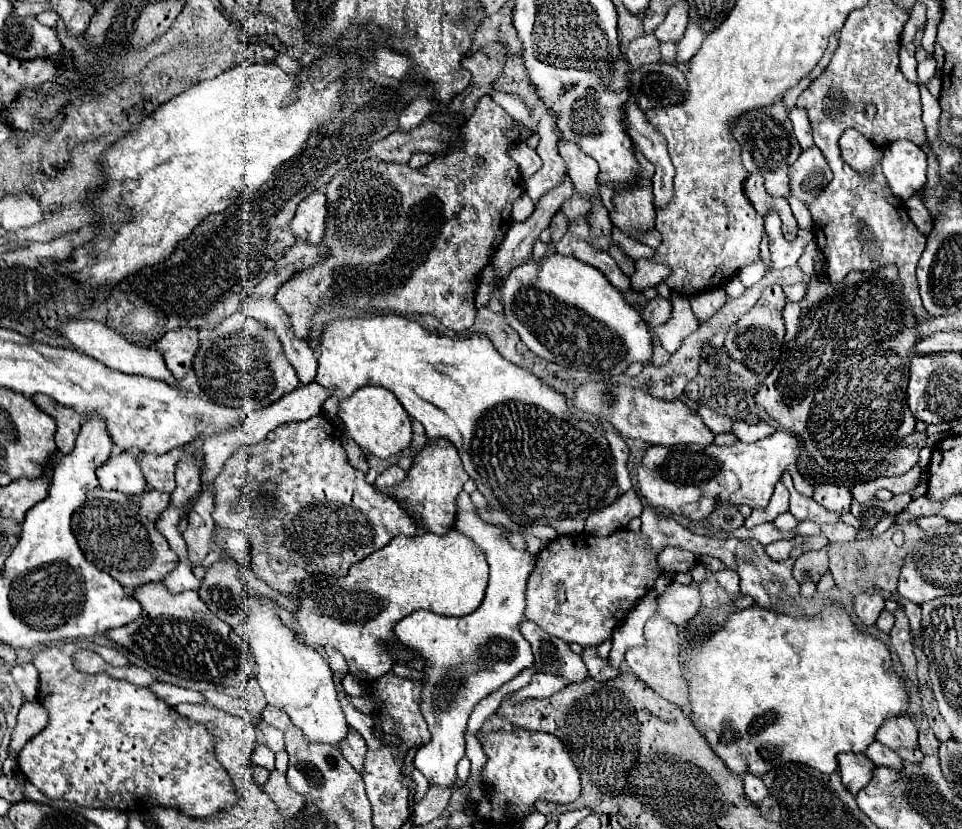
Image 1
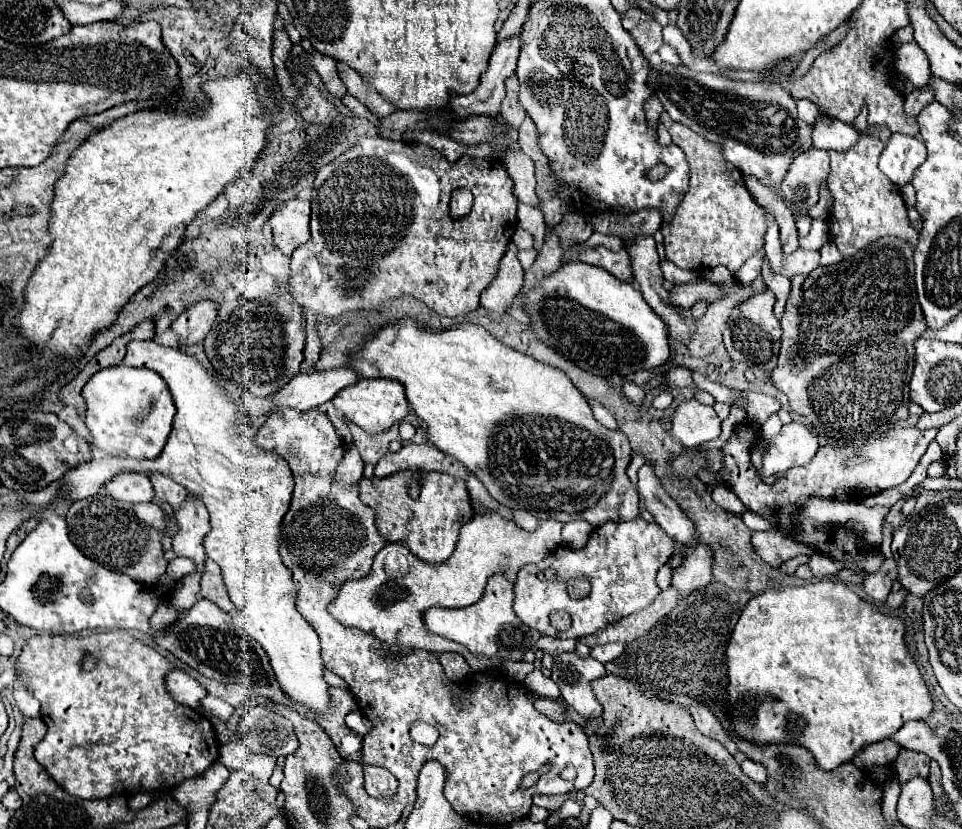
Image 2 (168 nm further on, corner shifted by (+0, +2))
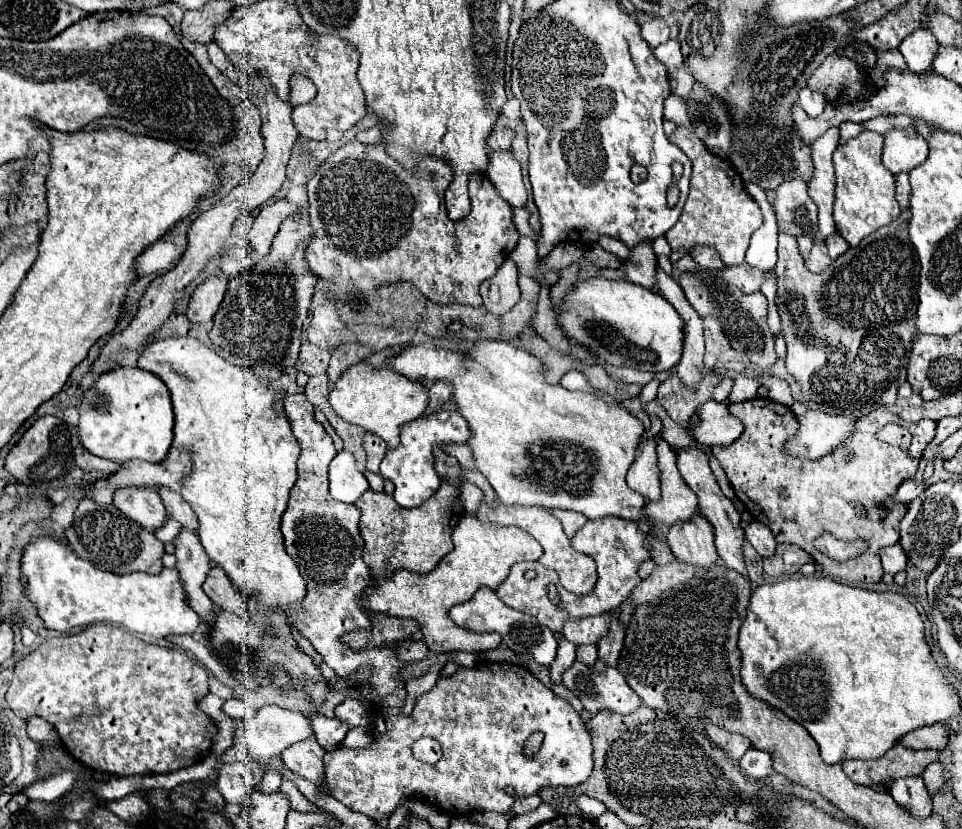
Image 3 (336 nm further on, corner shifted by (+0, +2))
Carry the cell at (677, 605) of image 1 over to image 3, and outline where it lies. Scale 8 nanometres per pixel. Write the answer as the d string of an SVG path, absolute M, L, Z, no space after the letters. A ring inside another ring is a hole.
M693 516L689 522L677 522L671 526L667 542L677 560L695 568L709 570L719 560L711 524L701 516Z

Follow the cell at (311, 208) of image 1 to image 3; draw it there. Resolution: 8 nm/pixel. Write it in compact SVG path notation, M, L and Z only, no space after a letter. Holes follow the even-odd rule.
M275 200L273 204L261 208L249 232L249 244L253 246L253 250L259 256L267 256L271 242L279 232L279 226L287 220L287 216L295 216L295 214L299 214L299 208L289 204L287 200Z

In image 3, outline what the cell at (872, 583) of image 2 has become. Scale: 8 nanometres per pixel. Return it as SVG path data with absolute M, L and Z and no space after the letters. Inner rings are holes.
M899 544L881 550L881 562L883 562L885 574L897 574L907 568L907 558L905 558L905 552Z

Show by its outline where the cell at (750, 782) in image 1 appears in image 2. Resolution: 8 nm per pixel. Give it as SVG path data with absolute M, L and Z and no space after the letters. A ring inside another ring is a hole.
M745 758L745 760L741 762L741 768L743 768L743 772L749 774L749 778L753 778L753 780L759 782L759 784L765 784L765 780L767 780L767 770L765 770L763 764Z

